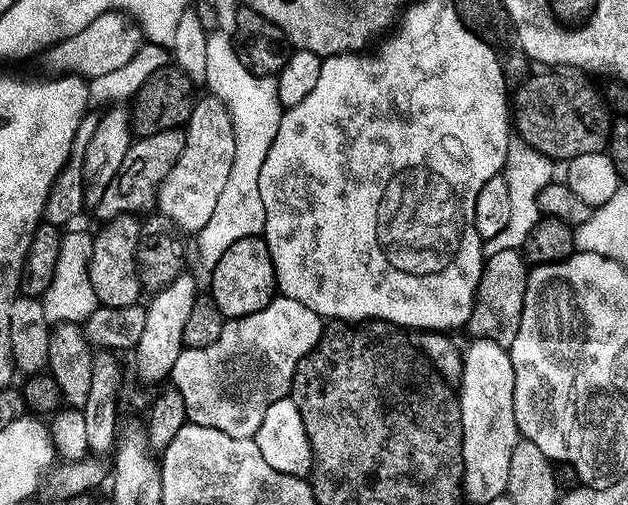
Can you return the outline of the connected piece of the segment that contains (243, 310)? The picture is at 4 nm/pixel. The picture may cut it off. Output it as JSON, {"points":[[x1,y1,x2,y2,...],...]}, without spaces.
{"points":[[253,234,244,236,244,240,236,240,236,244,228,247,228,252,220,256,220,260,209,271,210,287,208,293,216,300,216,308,220,308,223,319,243,318,252,312,260,312,270,303,276,294,274,265,268,252,265,238]]}

